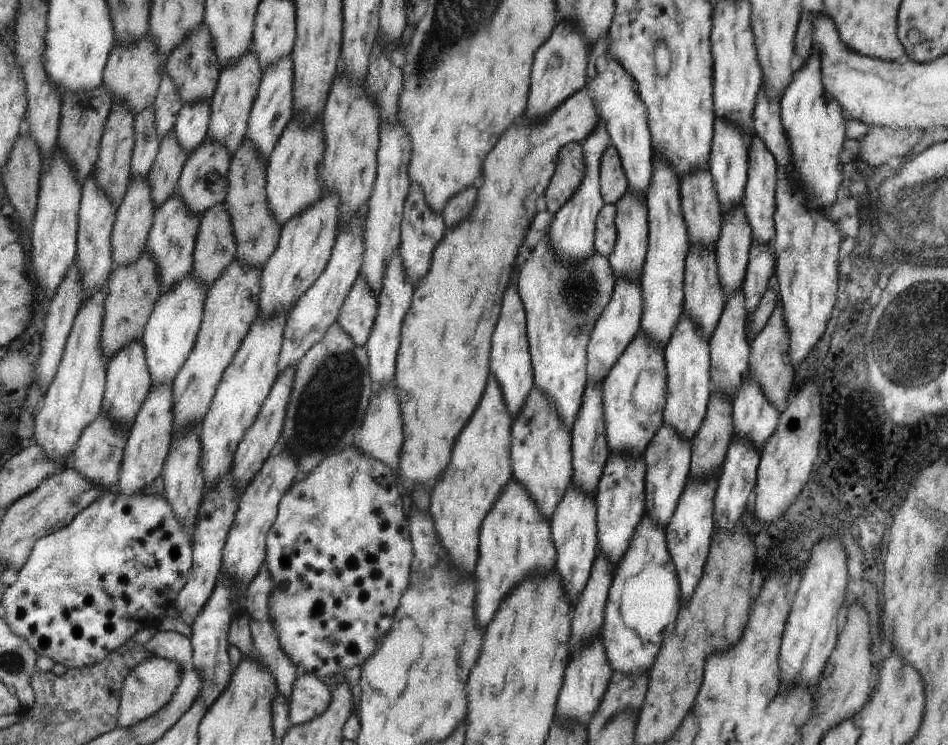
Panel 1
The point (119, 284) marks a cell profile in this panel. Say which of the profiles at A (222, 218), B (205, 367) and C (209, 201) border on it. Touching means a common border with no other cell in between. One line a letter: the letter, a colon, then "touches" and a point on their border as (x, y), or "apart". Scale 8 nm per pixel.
A: apart
B: apart
C: apart

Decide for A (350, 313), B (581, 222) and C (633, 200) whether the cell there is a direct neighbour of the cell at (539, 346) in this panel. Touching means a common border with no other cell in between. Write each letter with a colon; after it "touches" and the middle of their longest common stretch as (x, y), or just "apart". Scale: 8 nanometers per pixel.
A: apart
B: touches (556, 251)
C: touches (612, 267)

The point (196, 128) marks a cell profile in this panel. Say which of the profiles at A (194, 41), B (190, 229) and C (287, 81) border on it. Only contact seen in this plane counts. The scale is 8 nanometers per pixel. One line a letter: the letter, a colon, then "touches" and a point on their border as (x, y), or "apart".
A: touches (196, 100)
B: apart
C: apart

